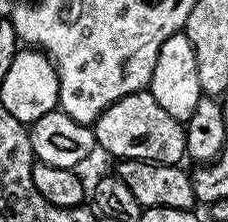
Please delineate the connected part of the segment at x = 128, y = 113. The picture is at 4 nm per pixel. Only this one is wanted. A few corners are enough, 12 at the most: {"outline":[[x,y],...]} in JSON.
{"outline":[[148,91],[116,99],[95,119],[114,159],[177,165],[185,124]]}

